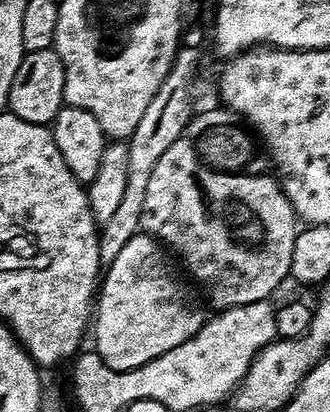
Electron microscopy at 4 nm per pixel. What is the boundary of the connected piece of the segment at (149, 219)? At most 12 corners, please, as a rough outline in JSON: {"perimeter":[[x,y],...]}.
{"perimeter":[[158,158],[140,232],[216,310],[292,271],[296,211],[271,175]]}

